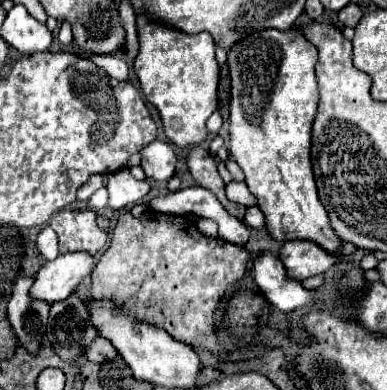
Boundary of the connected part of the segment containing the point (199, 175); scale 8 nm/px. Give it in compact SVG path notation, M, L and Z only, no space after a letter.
M195 146L187 158L187 166L191 176L195 178L195 182L207 190L211 190L219 202L229 210L229 214L243 218L245 214L245 206L241 204L231 204L225 196L225 182L221 180L219 172L217 172L217 158L211 156L211 152L203 146Z

